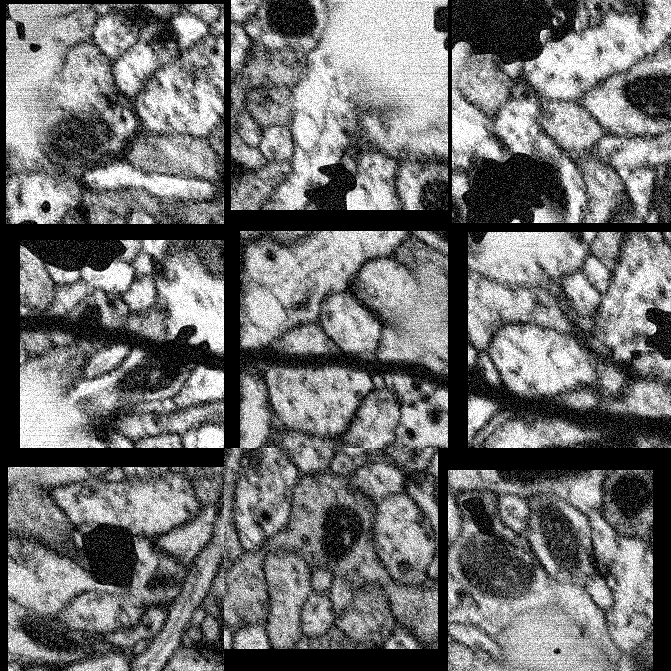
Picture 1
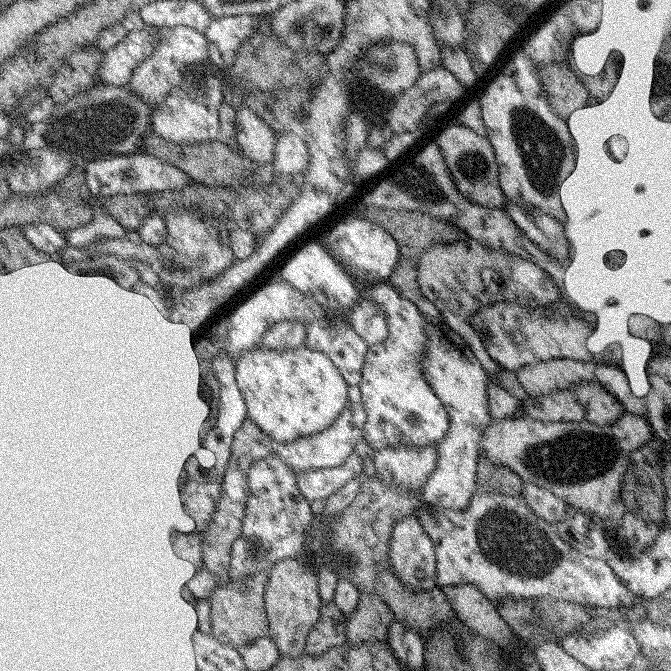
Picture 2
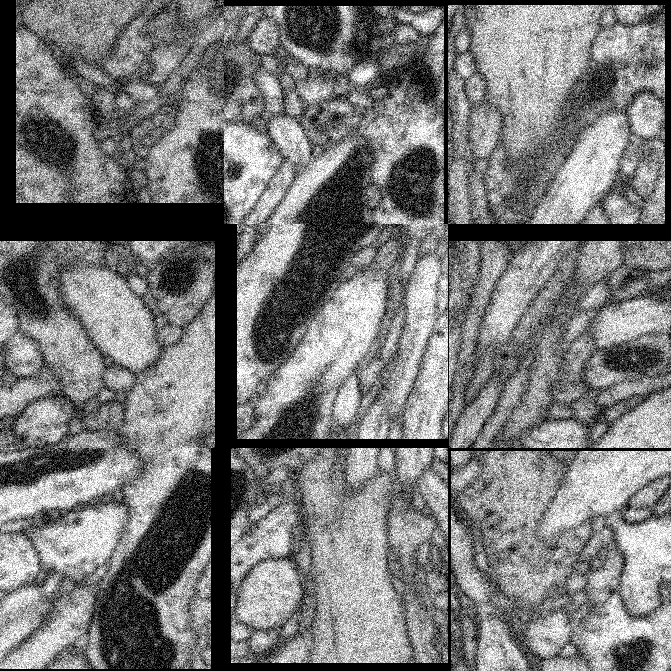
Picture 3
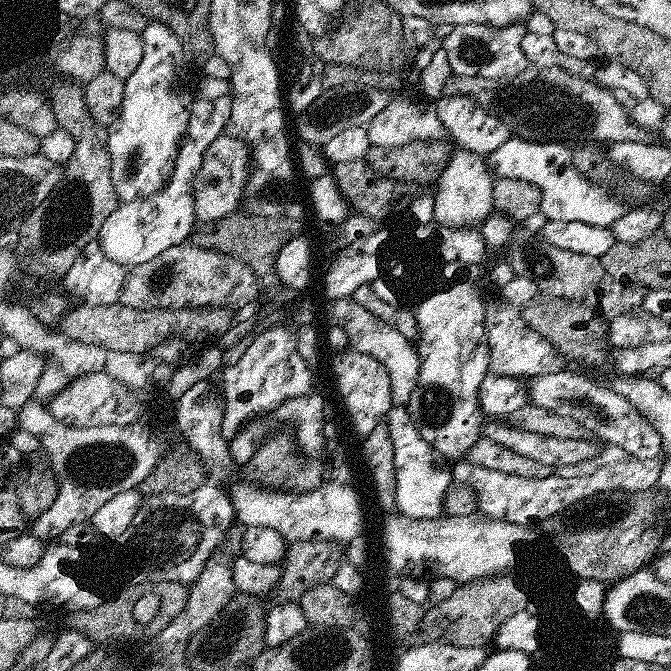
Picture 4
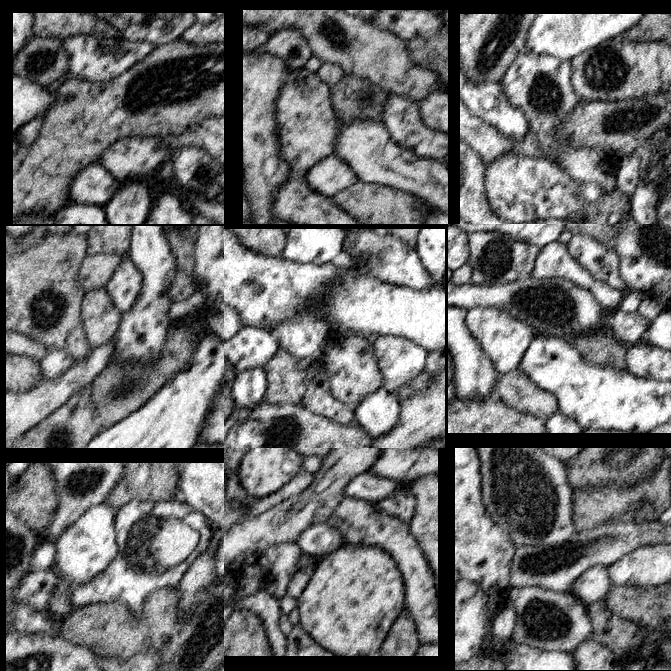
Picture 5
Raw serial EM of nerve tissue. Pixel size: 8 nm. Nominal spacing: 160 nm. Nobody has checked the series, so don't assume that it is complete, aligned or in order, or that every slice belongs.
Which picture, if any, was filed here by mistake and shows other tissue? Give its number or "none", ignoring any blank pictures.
3

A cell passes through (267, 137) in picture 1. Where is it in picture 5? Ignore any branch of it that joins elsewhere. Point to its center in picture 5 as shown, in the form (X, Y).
(595, 584)

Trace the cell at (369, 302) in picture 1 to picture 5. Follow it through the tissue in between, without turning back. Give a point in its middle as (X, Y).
(271, 465)

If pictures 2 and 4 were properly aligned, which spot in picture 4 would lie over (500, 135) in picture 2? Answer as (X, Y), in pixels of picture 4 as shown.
(173, 148)

